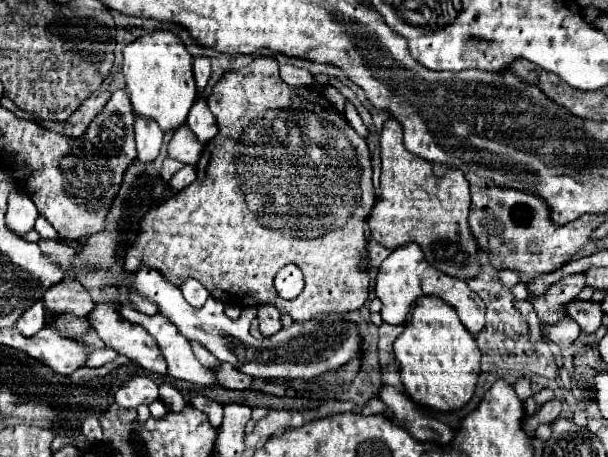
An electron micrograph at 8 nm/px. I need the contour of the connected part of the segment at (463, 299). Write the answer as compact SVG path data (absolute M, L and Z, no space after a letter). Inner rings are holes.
M406 243L400 245L396 249L390 251L390 255L382 261L378 275L376 275L376 297L382 301L382 319L386 323L398 325L406 321L406 315L410 311L410 305L422 297L422 295L438 295L440 299L444 299L448 305L452 305L460 317L460 321L464 323L464 327L476 335L482 327L484 327L484 317L486 317L486 305L484 301L466 285L466 281L450 277L442 271L438 271L436 267L428 265L428 261L424 259L422 249L416 243Z

